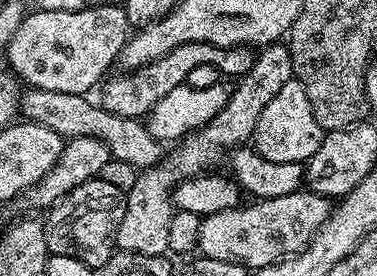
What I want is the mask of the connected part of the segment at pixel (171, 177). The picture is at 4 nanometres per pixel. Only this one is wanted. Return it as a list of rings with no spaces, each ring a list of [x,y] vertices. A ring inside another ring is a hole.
[[[277,41],[271,45],[265,46],[253,58],[252,68],[243,75],[239,80],[240,83],[229,94],[226,105],[221,109],[215,117],[204,127],[198,128],[190,135],[184,136],[175,144],[176,147],[172,152],[165,154],[160,162],[152,167],[143,168],[137,174],[134,181],[134,189],[130,189],[126,193],[126,213],[122,213],[122,225],[118,225],[118,233],[116,234],[116,246],[121,251],[129,251],[130,253],[142,253],[143,255],[164,255],[168,251],[168,242],[170,241],[170,233],[168,226],[174,214],[172,205],[173,188],[189,179],[192,176],[203,175],[212,167],[220,158],[227,156],[236,150],[237,147],[247,144],[252,138],[254,129],[258,125],[258,117],[262,117],[262,109],[266,109],[266,105],[270,105],[270,100],[278,94],[278,89],[282,89],[282,85],[286,85],[286,81],[293,79],[292,73],[292,54],[289,53],[287,46],[283,42]]]

